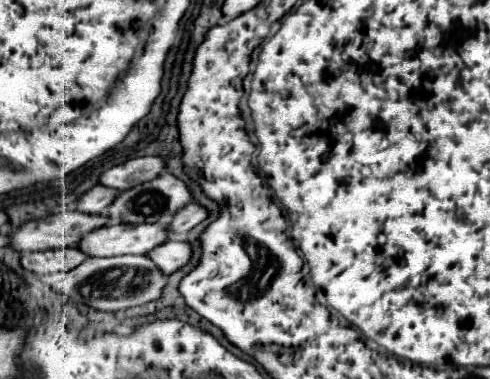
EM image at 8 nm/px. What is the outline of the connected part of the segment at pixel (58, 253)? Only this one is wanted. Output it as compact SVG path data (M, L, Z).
M76 247L48 249L48 251L22 253L20 265L26 271L32 271L36 275L44 275L44 273L54 273L54 271L70 271L72 267L80 265L84 259L86 259L86 255L80 253Z

